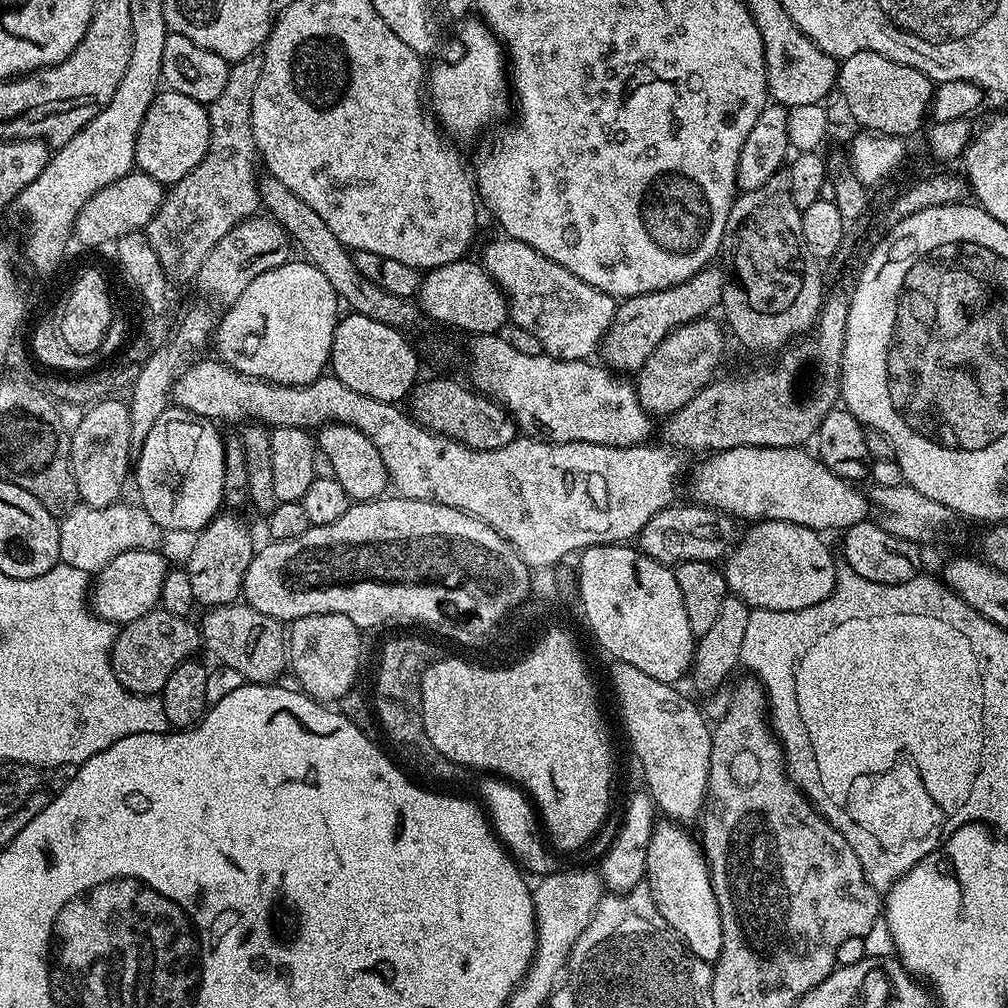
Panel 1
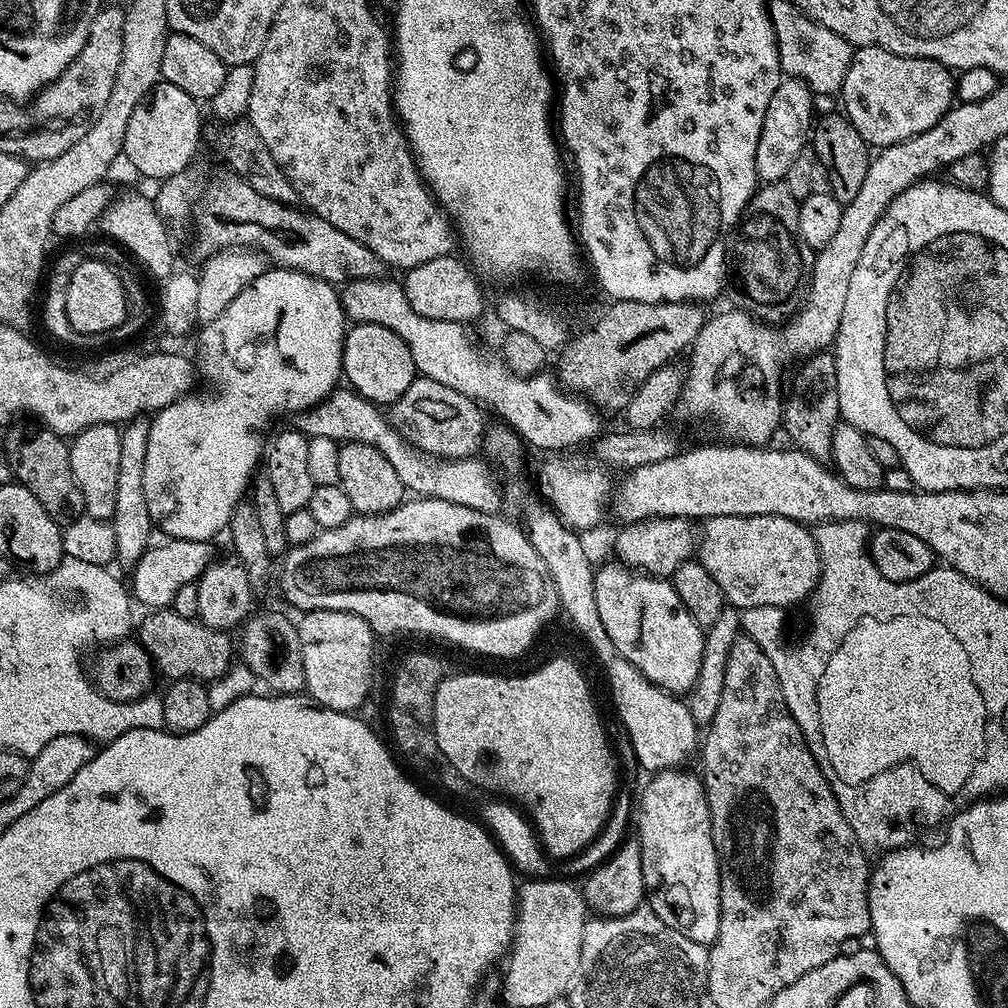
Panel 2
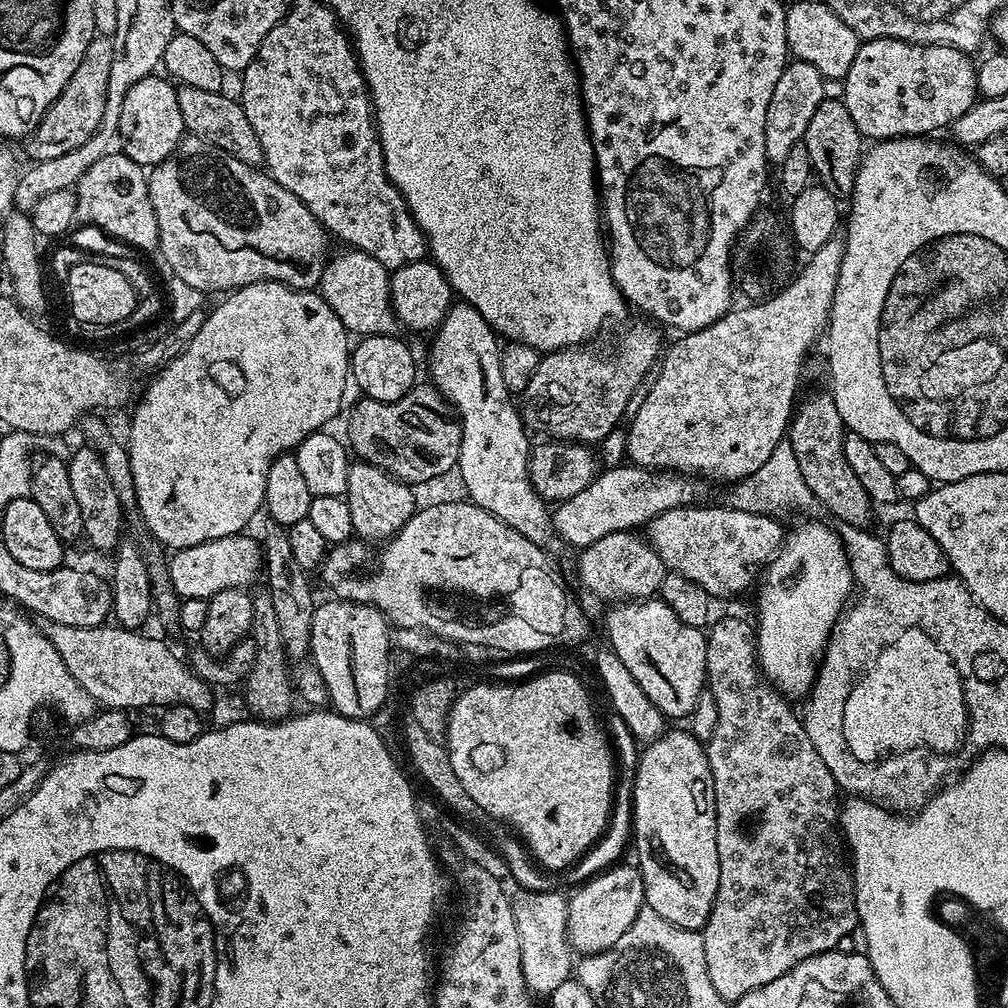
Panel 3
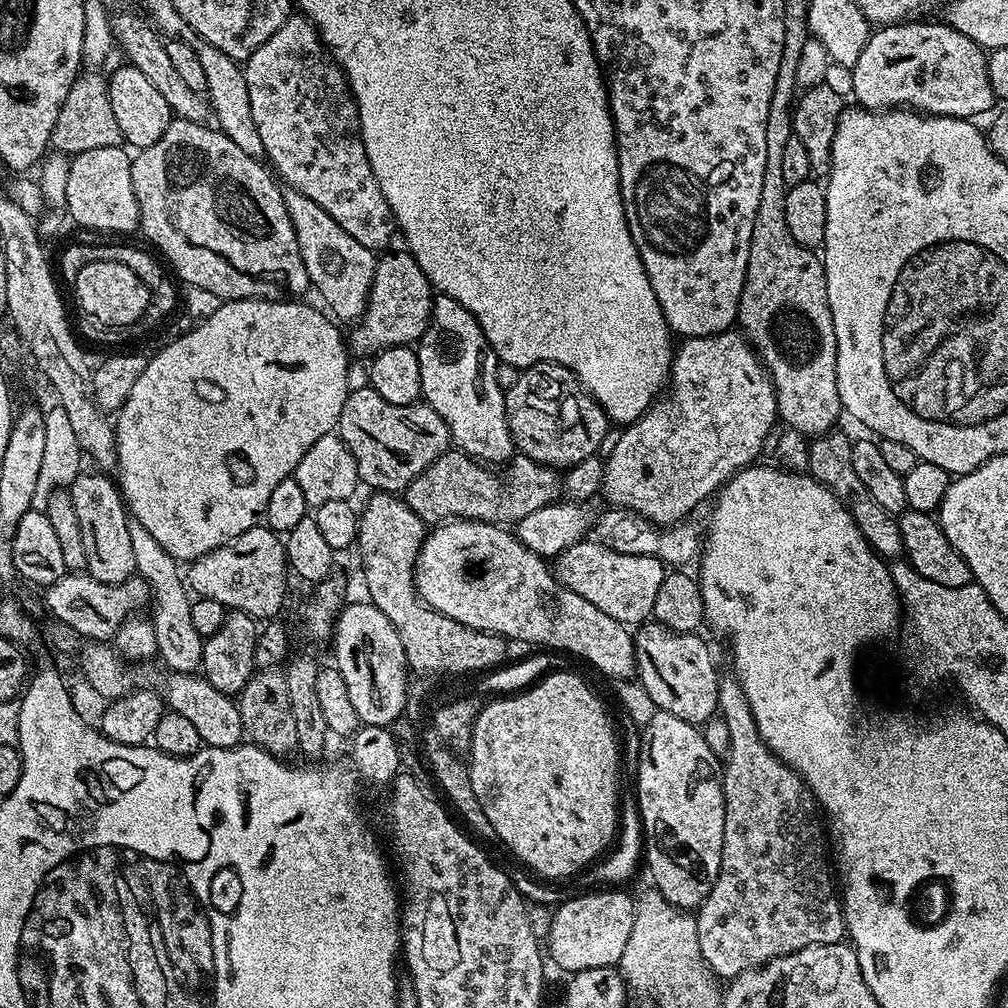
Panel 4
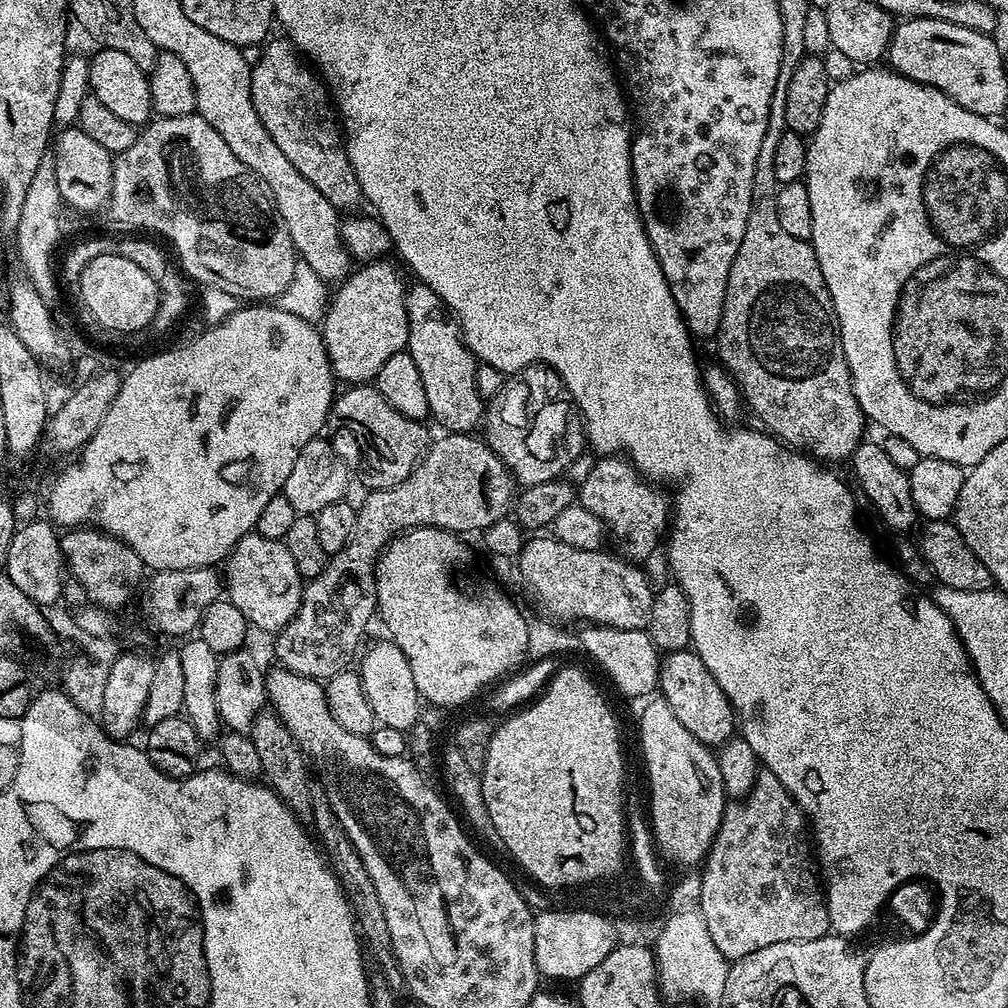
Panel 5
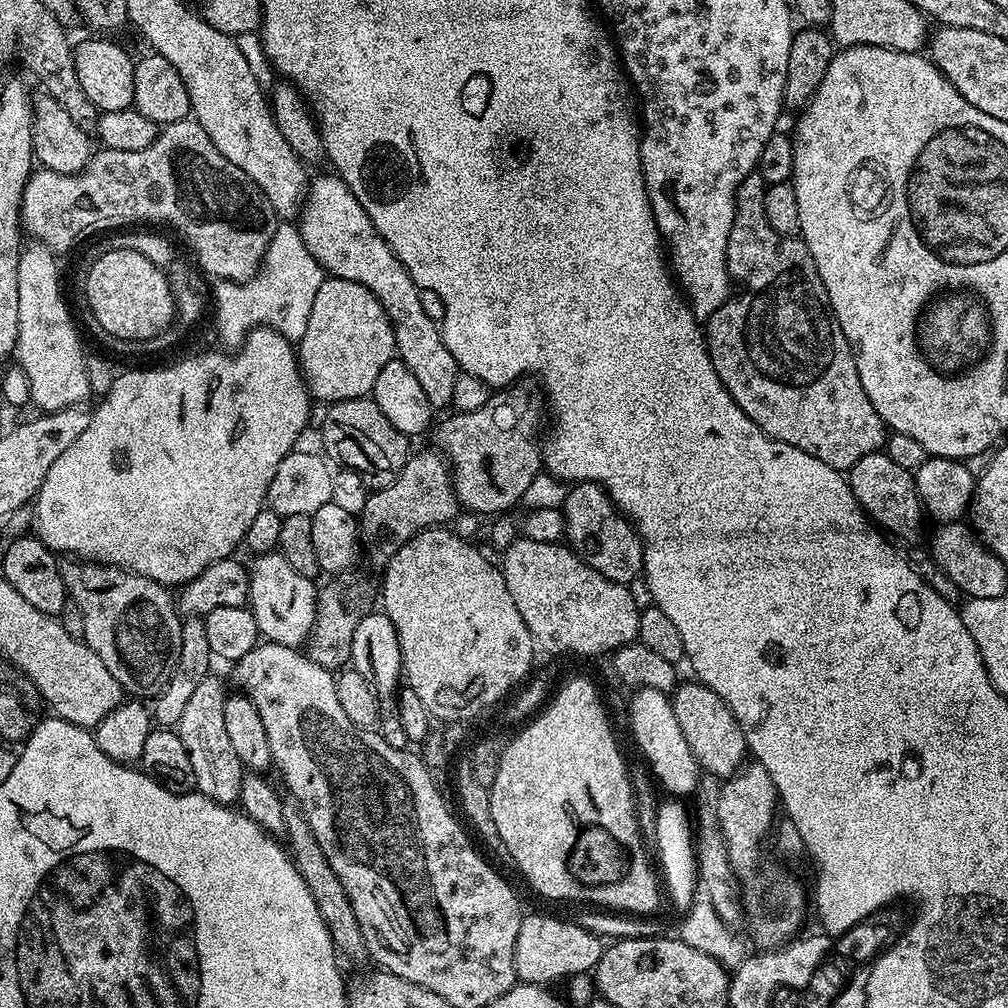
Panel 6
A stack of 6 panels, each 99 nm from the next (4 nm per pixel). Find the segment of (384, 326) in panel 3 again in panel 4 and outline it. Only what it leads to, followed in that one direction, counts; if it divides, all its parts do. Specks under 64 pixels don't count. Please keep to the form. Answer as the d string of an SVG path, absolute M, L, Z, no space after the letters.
M291 190L284 192L286 210L294 222L294 230L298 234L298 246L302 260L306 266L308 283L322 299L328 303L327 311L337 321L355 322L364 314L368 306L368 295L374 278L374 270L378 259L371 248L362 246L358 238L350 238L318 202L306 198L306 194Z

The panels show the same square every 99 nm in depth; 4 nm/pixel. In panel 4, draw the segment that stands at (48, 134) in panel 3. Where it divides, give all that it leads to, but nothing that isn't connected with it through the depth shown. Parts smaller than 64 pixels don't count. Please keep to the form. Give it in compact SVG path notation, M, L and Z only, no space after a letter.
M96 70L81 71L74 86L70 86L66 102L62 102L58 110L58 122L54 122L50 144L55 151L75 154L102 146L119 148L125 143L124 131L118 126L118 118L114 118L114 106L110 106L110 98L99 74Z

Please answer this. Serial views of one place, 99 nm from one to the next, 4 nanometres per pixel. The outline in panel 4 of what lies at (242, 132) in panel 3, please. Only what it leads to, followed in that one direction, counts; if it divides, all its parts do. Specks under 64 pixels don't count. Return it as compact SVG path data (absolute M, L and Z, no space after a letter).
M120 12L117 16L115 13L111 17L115 47L121 48L124 51L123 59L138 70L142 70L142 74L146 74L146 79L156 87L158 94L166 98L173 117L189 120L195 124L208 124L212 116L212 106L208 103L207 95L198 90L190 90L190 86L186 86L178 70L174 70L170 63L170 54L166 54L166 43L161 33L143 15L141 16L136 12Z

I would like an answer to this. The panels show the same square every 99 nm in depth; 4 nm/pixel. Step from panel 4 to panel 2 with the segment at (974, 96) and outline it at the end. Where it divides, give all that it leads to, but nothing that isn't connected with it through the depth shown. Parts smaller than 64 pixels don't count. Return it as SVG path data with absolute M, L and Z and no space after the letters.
M878 46L856 48L852 53L850 70L846 70L846 82L842 89L844 96L843 115L862 134L864 141L873 149L879 150L897 144L903 140L914 138L930 126L934 126L952 109L956 100L956 76L953 69L942 66L926 58L910 58L899 56L890 50L882 50Z

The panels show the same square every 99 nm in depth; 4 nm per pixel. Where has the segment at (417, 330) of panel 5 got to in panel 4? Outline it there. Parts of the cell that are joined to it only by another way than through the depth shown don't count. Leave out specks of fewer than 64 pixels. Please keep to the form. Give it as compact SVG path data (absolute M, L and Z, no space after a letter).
M443 294L432 301L432 323L415 345L422 374L420 394L448 423L451 443L461 452L489 466L500 466L512 459L514 445L508 429L504 405L505 389L498 386L496 352L488 344L482 326L454 298Z

